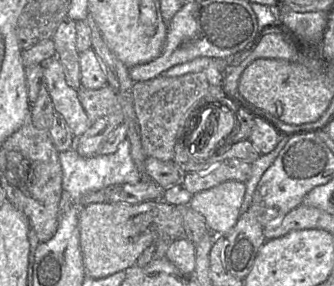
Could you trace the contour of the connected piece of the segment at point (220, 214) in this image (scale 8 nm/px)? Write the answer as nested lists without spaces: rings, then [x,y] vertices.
[[[229,180],[194,194],[188,205],[204,217],[210,231],[225,236],[241,215],[245,191],[245,183]]]

